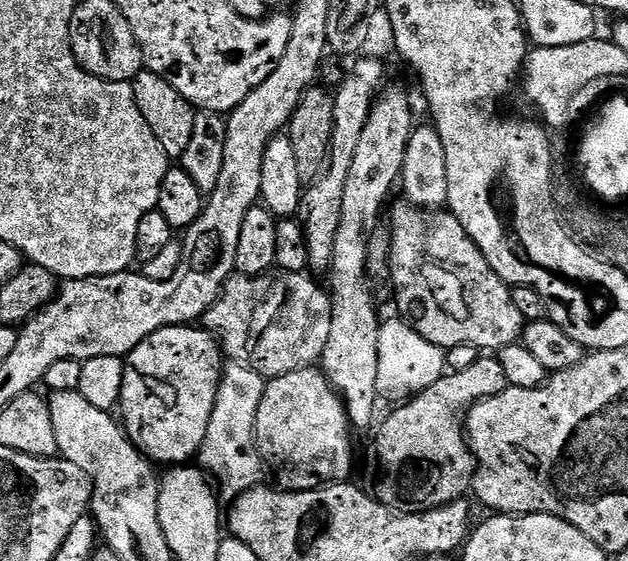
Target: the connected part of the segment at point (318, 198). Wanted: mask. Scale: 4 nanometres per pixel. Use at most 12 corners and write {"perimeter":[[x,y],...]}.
{"perimeter":[[365,57],[333,94],[330,160],[297,212],[310,269],[332,263],[344,187],[388,85]]}

